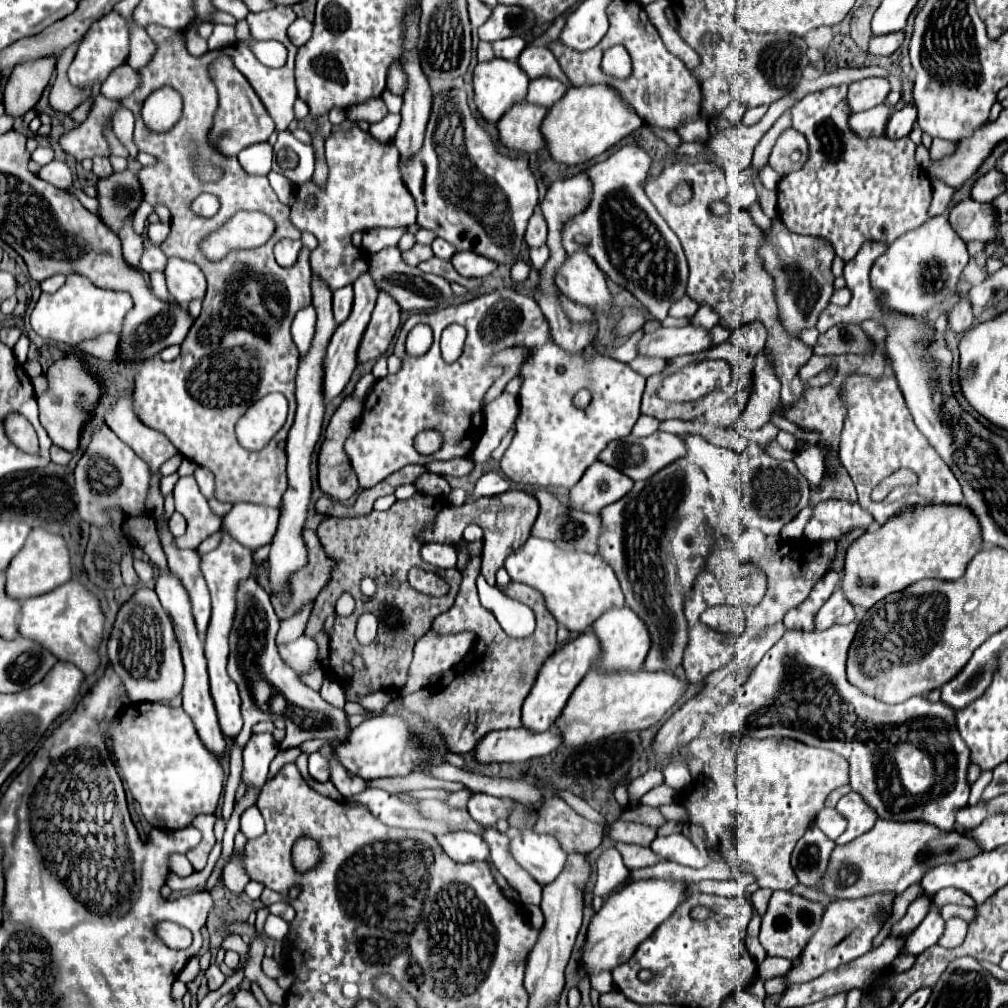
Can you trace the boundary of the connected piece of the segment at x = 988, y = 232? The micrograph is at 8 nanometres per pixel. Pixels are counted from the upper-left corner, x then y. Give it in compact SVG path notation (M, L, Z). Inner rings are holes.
M964 198L952 206L948 222L964 242L988 242L998 230L996 212L990 204L982 204L972 198Z

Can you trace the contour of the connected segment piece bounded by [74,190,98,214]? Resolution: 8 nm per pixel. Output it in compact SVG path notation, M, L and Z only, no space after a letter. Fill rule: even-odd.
M74 190L74 196L76 196L76 198L82 202L82 206L84 206L86 210L90 210L90 212L98 214L98 200L96 200L96 198L86 196L82 190Z

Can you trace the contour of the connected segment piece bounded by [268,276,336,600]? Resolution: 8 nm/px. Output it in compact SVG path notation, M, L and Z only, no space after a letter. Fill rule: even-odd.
M312 276L312 306L316 308L318 314L318 322L316 322L316 332L310 344L308 354L300 360L298 366L298 374L296 374L296 420L294 426L290 428L288 434L288 446L286 446L286 454L288 454L288 490L284 492L282 498L282 516L280 516L280 524L278 524L278 532L276 538L272 542L270 548L270 556L268 556L268 568L270 568L270 582L272 582L272 594L280 594L284 600L286 596L286 586L288 586L288 578L292 572L300 570L304 566L306 560L306 548L304 548L304 540L302 540L302 528L308 516L308 502L310 502L310 490L312 490L312 480L310 480L310 456L314 450L314 444L320 438L320 428L322 428L322 418L324 418L324 354L328 348L328 342L336 330L336 322L332 316L332 292L328 290L328 286Z

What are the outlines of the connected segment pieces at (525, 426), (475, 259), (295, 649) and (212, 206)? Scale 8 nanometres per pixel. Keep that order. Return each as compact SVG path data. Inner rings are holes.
M500 288L470 302L436 310L428 316L414 314L404 322L394 346L394 354L402 360L402 368L372 386L372 392L364 400L358 426L344 444L358 486L362 490L372 488L408 464L470 456L482 436L484 394L502 376L502 368L490 366L488 360L496 352L512 346L528 346L532 356L520 370L520 376L524 378L520 390L520 418L516 436L502 456L502 472L506 478L516 484L540 488L572 488L582 478L584 470L596 462L604 444L632 432L632 426L640 416L644 378L628 364L612 358L584 358L582 354L570 358L566 350L550 340L548 322L536 300L528 294ZM454 322L464 326L468 336L460 358L454 364L446 364L440 354L440 334ZM416 324L428 324L434 332L434 342L426 354L408 356L404 344L408 332ZM560 366L564 366L564 390L562 380L556 380ZM582 388L592 394L592 402L586 410L578 410L572 404L572 396ZM426 428L436 428L444 434L444 446L432 456L422 456L414 450L414 436Z
M456 252L452 256L452 266L464 278L482 278L496 270L494 262L488 262L488 258L480 258L480 254L472 252Z
M304 634L296 642L280 646L278 652L284 658L284 662L288 662L288 666L292 666L296 670L296 674L302 674L314 666L320 666L316 660L318 646L312 638L304 636Z
M201 194L191 204L191 210L203 217L209 218L214 216L220 208L220 203L216 196L212 194Z

